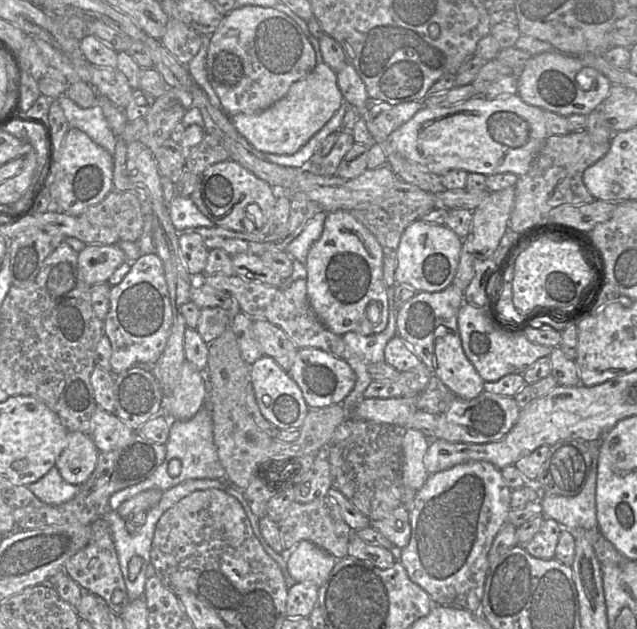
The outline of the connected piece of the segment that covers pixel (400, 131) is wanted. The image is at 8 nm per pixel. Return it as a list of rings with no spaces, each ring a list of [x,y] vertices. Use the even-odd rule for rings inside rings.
[[[509,95],[506,97],[498,97],[494,99],[472,98],[465,102],[449,107],[423,108],[419,110],[409,121],[399,125],[387,137],[387,142],[404,158],[418,165],[422,169],[438,176],[450,170],[463,170],[468,173],[478,173],[485,176],[501,173],[513,173],[521,177],[528,172],[529,168],[541,152],[543,146],[546,143],[546,140],[549,137],[550,135],[547,129],[547,111],[539,107],[527,104],[518,95]]]

